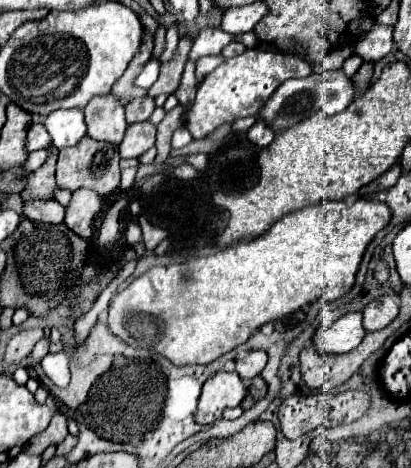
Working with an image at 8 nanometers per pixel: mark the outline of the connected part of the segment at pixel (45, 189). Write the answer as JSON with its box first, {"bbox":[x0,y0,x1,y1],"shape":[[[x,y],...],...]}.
{"bbox":[20,145,58,201],"shape":[[[50,145],[50,149],[52,149],[54,153],[52,153],[52,157],[48,159],[48,163],[44,163],[38,171],[26,175],[26,187],[24,187],[24,191],[20,193],[20,197],[22,197],[24,201],[54,199],[54,191],[58,189],[58,187],[56,187],[56,181],[54,181],[54,167],[56,167],[58,151],[56,151],[54,145]]]}

